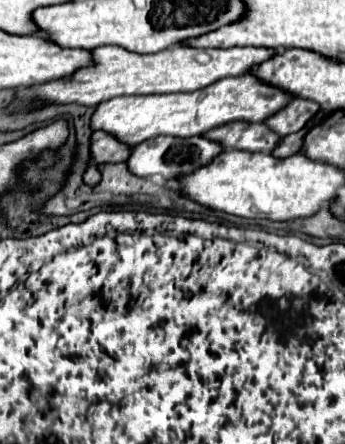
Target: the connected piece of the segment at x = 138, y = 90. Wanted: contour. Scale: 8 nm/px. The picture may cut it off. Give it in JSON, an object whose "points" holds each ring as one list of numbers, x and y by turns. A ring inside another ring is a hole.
{"points":[[174,45,166,51,138,55,126,51,124,47,98,47,92,51,96,65,76,71,70,77,50,81,44,85,34,85,18,91,18,103,24,105,32,97,40,97,54,103,80,103,96,107,106,99,114,99,120,95,148,95,148,93,182,93,182,91,198,91,200,87,208,87,224,77,236,77,250,73,258,63,272,59,280,49,266,47,230,47,230,49,194,49,186,45]]}

